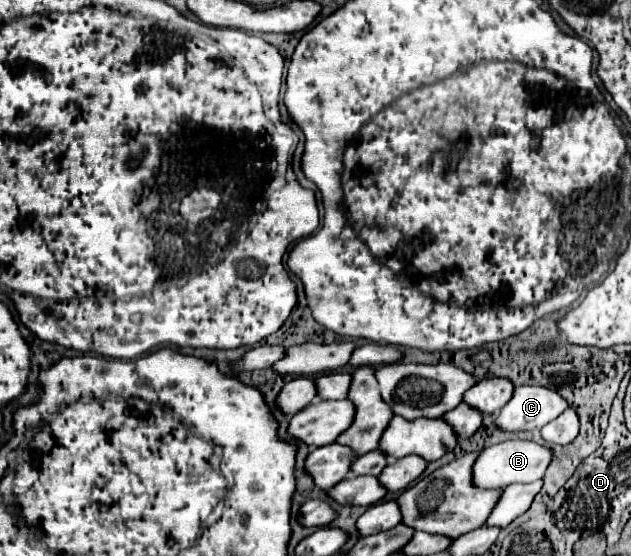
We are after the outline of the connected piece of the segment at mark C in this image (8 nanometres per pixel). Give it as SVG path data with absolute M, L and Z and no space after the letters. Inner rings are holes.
M517 386L511 400L501 408L495 426L501 432L523 432L543 428L567 410L565 398L543 386Z

